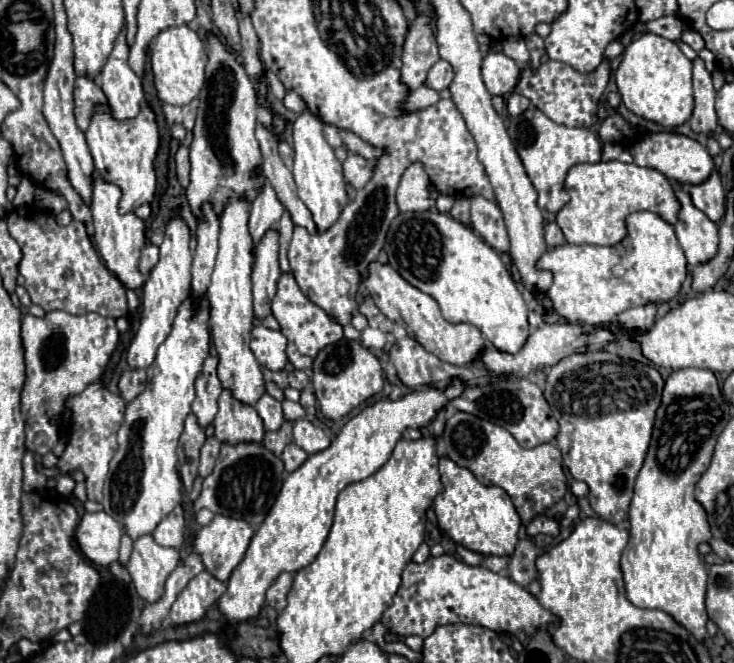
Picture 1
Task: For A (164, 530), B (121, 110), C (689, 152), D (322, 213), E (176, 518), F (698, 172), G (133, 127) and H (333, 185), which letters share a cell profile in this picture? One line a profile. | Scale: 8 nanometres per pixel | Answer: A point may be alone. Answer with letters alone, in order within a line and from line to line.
A E
B
C F
D H
G

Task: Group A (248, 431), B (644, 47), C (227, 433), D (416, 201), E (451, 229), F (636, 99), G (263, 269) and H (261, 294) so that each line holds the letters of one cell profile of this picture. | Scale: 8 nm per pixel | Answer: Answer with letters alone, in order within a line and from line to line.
A C
B F
D
E
G H

